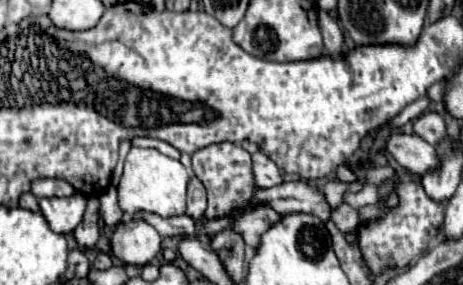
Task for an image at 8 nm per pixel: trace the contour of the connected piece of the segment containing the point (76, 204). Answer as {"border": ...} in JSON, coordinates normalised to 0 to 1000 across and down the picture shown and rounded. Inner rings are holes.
{"border":[[[166,677],[136,698],[127,691],[84,698],[84,726],[106,796],[140,825],[140,818],[153,818],[175,782],[179,747],[184,747],[184,691]]]}

